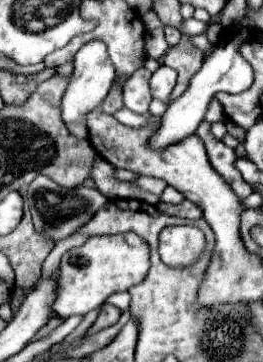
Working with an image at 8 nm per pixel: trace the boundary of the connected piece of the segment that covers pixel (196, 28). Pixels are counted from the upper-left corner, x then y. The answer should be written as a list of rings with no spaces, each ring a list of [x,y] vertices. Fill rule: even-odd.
[[[187,18],[187,20],[183,20],[181,30],[193,36],[193,34],[201,34],[201,32],[205,30],[205,24],[203,24],[203,22],[199,22],[199,20],[195,20],[195,18]]]

